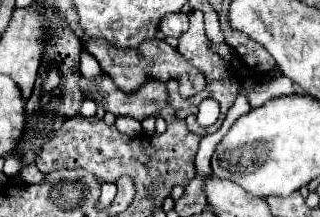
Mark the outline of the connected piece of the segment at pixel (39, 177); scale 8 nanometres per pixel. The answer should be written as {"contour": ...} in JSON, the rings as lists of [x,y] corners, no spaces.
{"contour":[[[35,163],[23,167],[19,175],[21,175],[21,179],[23,179],[25,183],[29,183],[29,185],[37,185],[37,183],[43,183],[43,181],[45,181],[45,175],[35,167]]]}

